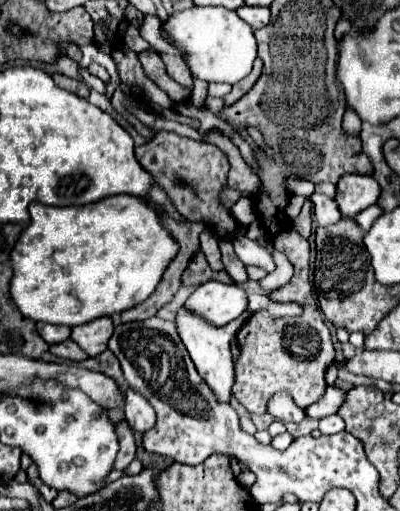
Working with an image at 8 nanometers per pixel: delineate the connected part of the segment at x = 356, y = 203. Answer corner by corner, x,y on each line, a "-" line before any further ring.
345,174
337,182
335,202
339,204
339,210
343,216
355,216
367,206
375,204
379,194
381,194
381,188
373,176

